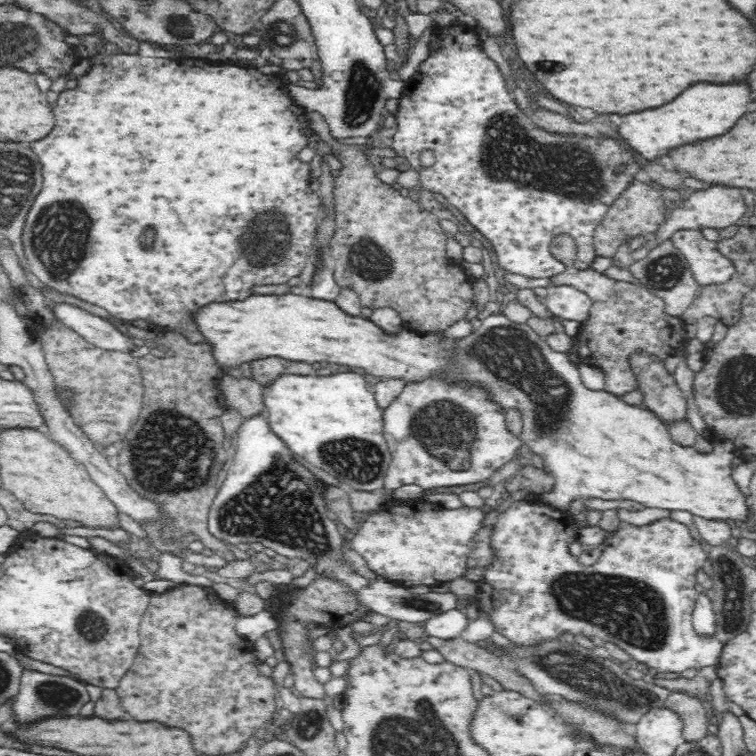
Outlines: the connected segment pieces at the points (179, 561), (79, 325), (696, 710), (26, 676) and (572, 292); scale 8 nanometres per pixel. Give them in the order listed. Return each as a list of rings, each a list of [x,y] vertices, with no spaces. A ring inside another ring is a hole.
[[[161,552],[156,557],[158,561],[157,574],[162,579],[173,581],[175,584],[185,584],[202,588],[214,588],[210,578],[196,576],[195,574],[186,574],[183,568],[183,559],[172,552]]]
[[[48,302],[48,306],[54,313],[55,320],[64,323],[88,342],[100,348],[117,349],[126,353],[134,348],[135,341],[132,335],[120,328],[117,329],[107,319],[64,302]]]
[[[682,691],[672,692],[665,700],[664,707],[676,712],[683,723],[684,742],[696,742],[707,736],[709,716],[704,699]]]
[[[26,669],[21,676],[18,694],[14,699],[14,714],[18,724],[32,724],[42,718],[60,718],[76,716],[80,708],[90,700],[86,684],[74,677],[58,676]]]
[[[553,284],[544,288],[540,301],[551,315],[580,323],[587,318],[591,306],[591,298],[585,292],[566,285]]]

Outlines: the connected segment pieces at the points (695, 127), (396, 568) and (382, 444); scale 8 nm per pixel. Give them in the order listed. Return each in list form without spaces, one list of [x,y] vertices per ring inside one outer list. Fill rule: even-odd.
[[[694,84],[694,88],[682,92],[678,100],[664,104],[662,108],[624,116],[624,124],[618,128],[618,132],[628,144],[632,144],[630,148],[642,154],[642,158],[656,160],[668,154],[672,148],[726,134],[736,124],[736,120],[748,112],[746,106],[752,102],[750,94],[752,92],[746,84]],[[672,136],[674,146],[666,146],[672,144]]]
[[[422,498],[404,501],[386,502],[379,510],[369,513],[361,521],[350,540],[345,543],[362,555],[366,566],[378,576],[402,587],[417,585],[435,586],[438,583],[451,582],[467,570],[466,560],[474,548],[474,536],[482,528],[484,520],[482,510],[474,507],[448,509],[438,504],[428,503]]]
[[[354,372],[332,376],[280,376],[263,394],[266,417],[276,436],[300,456],[300,460],[338,478],[347,490],[383,488],[391,452],[382,436],[382,408],[368,390],[366,380]],[[334,442],[344,442],[336,446]]]

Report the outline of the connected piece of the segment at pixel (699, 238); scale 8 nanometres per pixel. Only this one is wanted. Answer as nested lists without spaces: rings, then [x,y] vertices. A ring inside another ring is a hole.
[[[699,229],[677,230],[671,239],[688,261],[698,284],[720,284],[735,278],[736,266],[717,250],[717,242],[710,242]]]

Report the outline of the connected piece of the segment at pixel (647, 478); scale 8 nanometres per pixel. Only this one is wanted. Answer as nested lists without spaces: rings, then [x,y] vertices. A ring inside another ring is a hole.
[[[303,293],[302,296],[296,296],[296,294],[282,294],[282,296],[250,296],[250,298],[246,298],[246,300],[242,300],[242,302],[234,302],[234,304],[212,304],[210,308],[202,308],[202,312],[198,312],[197,325],[201,329],[201,333],[205,336],[205,341],[213,345],[214,356],[216,356],[223,373],[234,369],[234,366],[238,366],[238,364],[242,364],[242,362],[250,362],[250,360],[264,358],[264,356],[282,356],[282,358],[286,358],[286,360],[296,360],[296,362],[299,363],[308,362],[308,364],[314,364],[314,362],[330,362],[330,364],[356,366],[356,368],[362,368],[362,370],[366,370],[368,374],[378,376],[378,378],[381,379],[404,380],[404,382],[422,382],[422,380],[426,379],[442,379],[446,380],[446,382],[442,383],[447,384],[447,387],[452,387],[450,384],[454,384],[454,387],[458,387],[458,384],[462,384],[464,388],[467,388],[467,391],[468,384],[470,384],[470,391],[483,392],[483,395],[486,395],[486,399],[490,399],[490,402],[498,404],[501,410],[506,412],[518,411],[518,416],[522,419],[521,433],[518,436],[521,444],[528,444],[530,450],[532,450],[535,455],[543,458],[545,470],[550,472],[552,478],[554,478],[554,488],[552,488],[550,492],[542,492],[539,500],[546,505],[550,505],[554,509],[566,511],[572,500],[585,501],[587,498],[600,498],[600,500],[635,500],[636,502],[640,502],[640,504],[644,504],[647,508],[686,510],[692,515],[698,515],[705,519],[731,519],[744,522],[747,520],[747,515],[749,514],[749,498],[740,491],[734,479],[732,479],[733,467],[731,465],[735,458],[732,452],[732,449],[735,448],[733,442],[716,440],[711,453],[701,453],[694,447],[680,446],[680,444],[674,442],[674,439],[670,436],[667,425],[648,408],[642,409],[636,405],[627,404],[622,401],[620,396],[604,390],[589,390],[586,388],[581,379],[578,364],[574,363],[569,357],[570,354],[576,354],[573,353],[574,350],[556,352],[544,338],[537,332],[534,332],[526,323],[514,322],[504,314],[490,315],[483,318],[476,332],[471,332],[468,336],[462,338],[446,338],[442,333],[444,330],[436,330],[436,332],[430,330],[428,334],[416,334],[416,332],[410,332],[410,330],[404,330],[404,328],[402,328],[402,330],[396,332],[396,334],[388,334],[388,332],[384,332],[380,326],[376,326],[376,324],[370,322],[370,320],[364,320],[364,318],[358,318],[358,316],[350,316],[349,312],[346,314],[345,310],[340,310],[340,308],[336,306],[335,301],[320,300],[308,296],[307,293]]]

